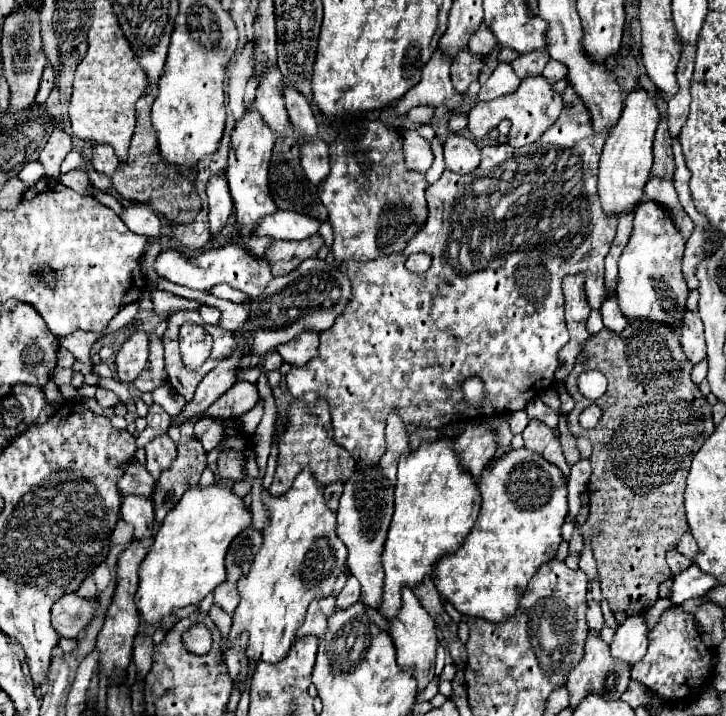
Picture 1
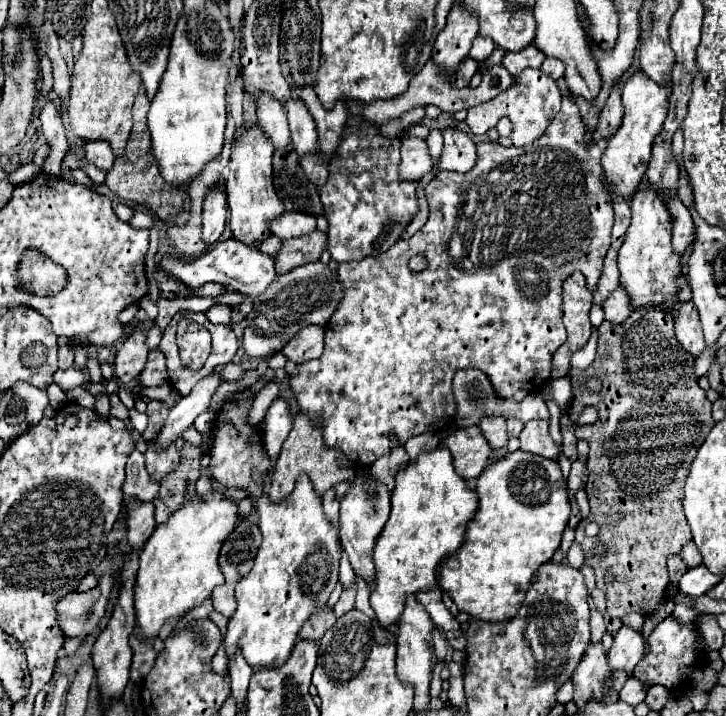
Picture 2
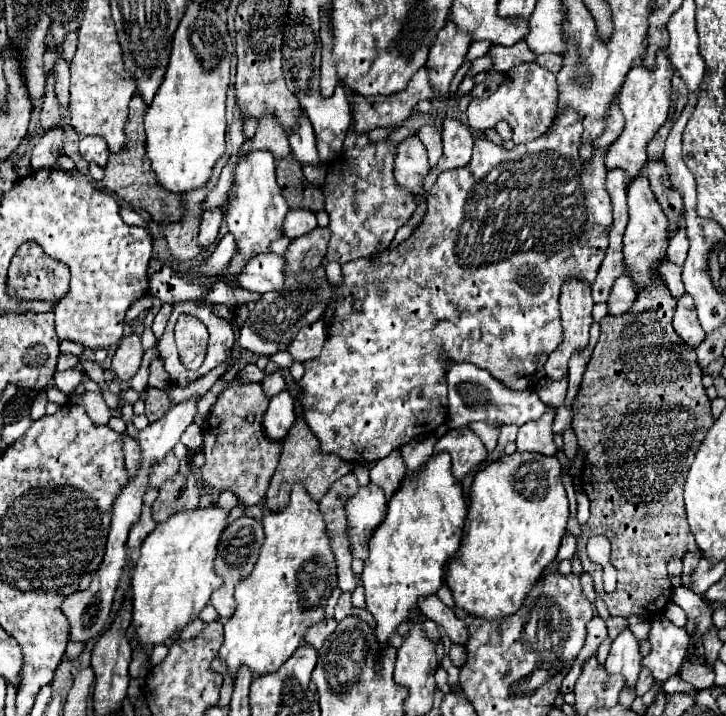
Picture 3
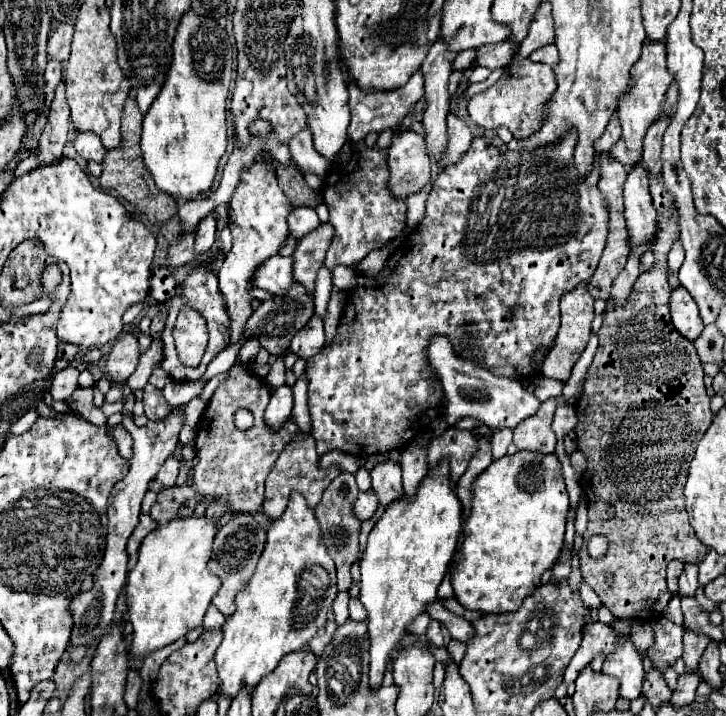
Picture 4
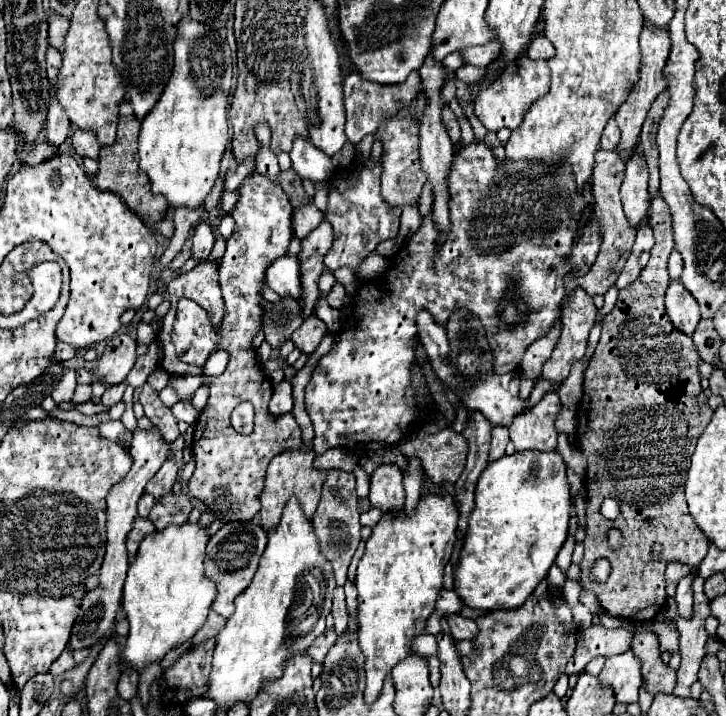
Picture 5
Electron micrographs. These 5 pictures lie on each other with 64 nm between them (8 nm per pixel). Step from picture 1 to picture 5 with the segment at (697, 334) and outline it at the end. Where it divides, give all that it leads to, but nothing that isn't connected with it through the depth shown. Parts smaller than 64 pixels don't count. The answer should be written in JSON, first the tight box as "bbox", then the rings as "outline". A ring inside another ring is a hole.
{"bbox":[664,282,700,336],"outline":[[[670,282],[668,290],[666,290],[664,306],[666,306],[666,312],[672,320],[672,324],[678,330],[682,330],[684,334],[692,336],[692,332],[700,320],[700,310],[698,310],[692,294],[688,294],[688,290],[680,282]]]}

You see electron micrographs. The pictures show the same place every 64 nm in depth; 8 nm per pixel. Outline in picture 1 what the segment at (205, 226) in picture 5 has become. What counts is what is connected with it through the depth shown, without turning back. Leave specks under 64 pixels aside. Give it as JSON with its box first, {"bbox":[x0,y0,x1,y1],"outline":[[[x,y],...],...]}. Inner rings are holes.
{"bbox":[206,176,232,236],"outline":[[[214,176],[210,178],[206,186],[208,194],[208,224],[210,224],[210,234],[218,236],[220,230],[226,226],[228,216],[232,212],[232,198],[228,194],[228,182],[224,182],[224,176]]]}

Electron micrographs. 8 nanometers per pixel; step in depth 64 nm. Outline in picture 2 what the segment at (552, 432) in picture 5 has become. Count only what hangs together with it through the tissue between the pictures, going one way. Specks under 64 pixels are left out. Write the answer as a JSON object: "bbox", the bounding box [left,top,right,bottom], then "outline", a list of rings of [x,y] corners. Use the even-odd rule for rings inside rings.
{"bbox":[518,420,558,460],"outline":[[[548,420],[526,422],[518,438],[520,438],[520,450],[558,460],[558,446],[548,434]]]}

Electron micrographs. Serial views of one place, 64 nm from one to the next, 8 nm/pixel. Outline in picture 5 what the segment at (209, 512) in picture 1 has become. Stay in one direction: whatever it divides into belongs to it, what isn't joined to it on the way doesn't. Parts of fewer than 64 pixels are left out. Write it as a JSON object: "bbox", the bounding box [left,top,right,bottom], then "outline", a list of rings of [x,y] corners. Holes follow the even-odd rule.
{"bbox":[120,522,216,672],"outline":[[[190,522],[180,526],[168,526],[162,532],[148,534],[142,540],[136,560],[128,568],[128,578],[122,596],[122,608],[126,612],[130,632],[120,656],[122,662],[128,662],[136,672],[142,672],[154,662],[160,662],[166,656],[166,652],[170,652],[176,644],[190,640],[198,632],[198,628],[206,622],[210,606],[216,598],[216,586],[204,576],[204,566],[202,566],[206,542],[208,542],[206,530]]]}

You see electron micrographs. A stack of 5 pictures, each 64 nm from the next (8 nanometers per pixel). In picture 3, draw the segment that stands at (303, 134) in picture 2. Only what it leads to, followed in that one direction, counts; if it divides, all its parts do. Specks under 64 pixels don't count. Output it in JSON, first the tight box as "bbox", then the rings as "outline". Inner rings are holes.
{"bbox":[288,114,322,166],"outline":[[[302,114],[300,116],[300,126],[298,130],[288,138],[290,140],[290,148],[292,148],[292,154],[294,158],[300,162],[300,164],[310,164],[310,166],[322,166],[322,160],[320,156],[316,154],[316,140],[314,140],[314,130],[312,130],[312,124],[308,122],[308,118]]]}

